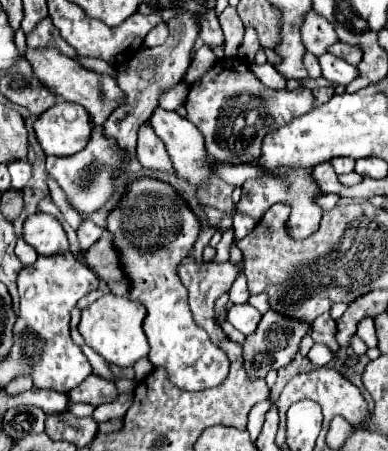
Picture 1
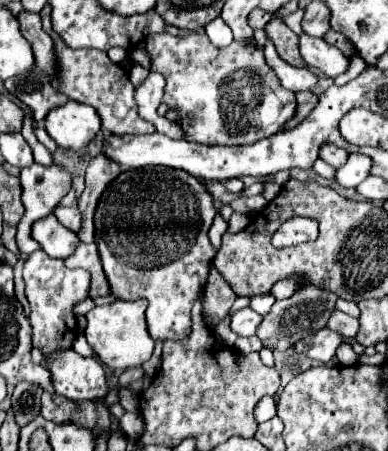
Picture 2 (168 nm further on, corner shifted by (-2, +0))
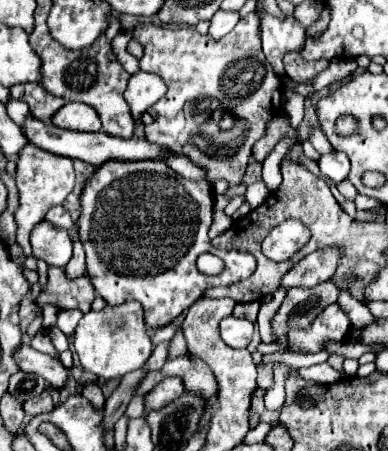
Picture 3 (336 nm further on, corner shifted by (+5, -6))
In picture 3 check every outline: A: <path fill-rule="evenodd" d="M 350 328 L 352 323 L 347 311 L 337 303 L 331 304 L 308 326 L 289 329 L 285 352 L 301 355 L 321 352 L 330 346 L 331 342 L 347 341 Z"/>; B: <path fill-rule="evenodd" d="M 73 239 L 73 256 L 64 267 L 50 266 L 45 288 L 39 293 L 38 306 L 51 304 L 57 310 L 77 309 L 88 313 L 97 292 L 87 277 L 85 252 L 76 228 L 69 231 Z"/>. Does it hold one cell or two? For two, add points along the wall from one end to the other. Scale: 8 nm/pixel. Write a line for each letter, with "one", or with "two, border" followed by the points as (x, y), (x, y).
A: one
B: two, border (62, 267), (61, 269), (70, 279), (86, 277)

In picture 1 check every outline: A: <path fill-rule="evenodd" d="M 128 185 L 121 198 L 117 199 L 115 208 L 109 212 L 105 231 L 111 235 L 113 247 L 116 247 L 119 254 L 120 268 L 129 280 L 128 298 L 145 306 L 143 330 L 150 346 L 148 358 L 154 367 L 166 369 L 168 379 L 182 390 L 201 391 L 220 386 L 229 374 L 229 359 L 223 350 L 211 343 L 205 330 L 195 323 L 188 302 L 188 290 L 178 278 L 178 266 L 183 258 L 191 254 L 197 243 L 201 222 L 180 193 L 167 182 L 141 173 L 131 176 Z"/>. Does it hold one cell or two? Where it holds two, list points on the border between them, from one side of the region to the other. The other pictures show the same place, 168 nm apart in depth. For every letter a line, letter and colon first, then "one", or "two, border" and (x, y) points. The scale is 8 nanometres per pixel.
A: one

